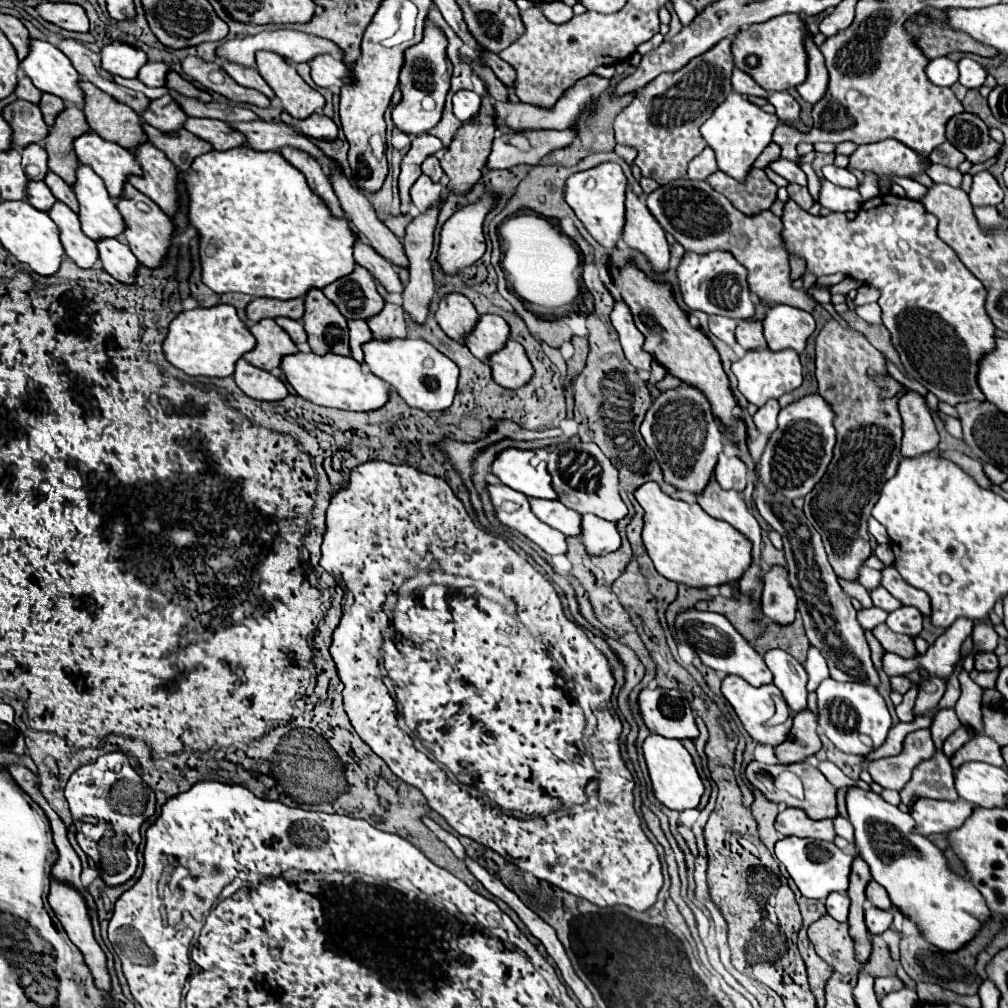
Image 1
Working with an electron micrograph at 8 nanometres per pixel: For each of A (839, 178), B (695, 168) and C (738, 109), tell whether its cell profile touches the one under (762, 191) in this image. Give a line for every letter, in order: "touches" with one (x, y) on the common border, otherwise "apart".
A: apart
B: touches (710, 173)
C: touches (733, 176)

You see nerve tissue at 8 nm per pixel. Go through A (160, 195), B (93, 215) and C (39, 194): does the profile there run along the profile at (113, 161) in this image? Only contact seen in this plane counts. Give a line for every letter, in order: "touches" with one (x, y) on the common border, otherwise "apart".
A: touches (138, 164)
B: touches (100, 178)
C: apart

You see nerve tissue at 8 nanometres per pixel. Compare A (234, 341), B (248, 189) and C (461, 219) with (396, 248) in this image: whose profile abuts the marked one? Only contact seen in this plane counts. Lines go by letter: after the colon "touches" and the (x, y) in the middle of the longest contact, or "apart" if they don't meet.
A: apart
B: touches (349, 222)
C: apart

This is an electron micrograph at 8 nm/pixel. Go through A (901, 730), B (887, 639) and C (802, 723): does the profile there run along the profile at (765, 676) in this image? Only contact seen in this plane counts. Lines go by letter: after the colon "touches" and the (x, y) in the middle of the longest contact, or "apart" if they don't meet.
A: apart
B: apart
C: apart

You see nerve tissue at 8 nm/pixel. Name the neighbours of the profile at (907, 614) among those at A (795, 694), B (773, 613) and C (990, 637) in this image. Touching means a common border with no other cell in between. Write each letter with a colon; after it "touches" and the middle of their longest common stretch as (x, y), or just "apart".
A: apart
B: apart
C: apart

